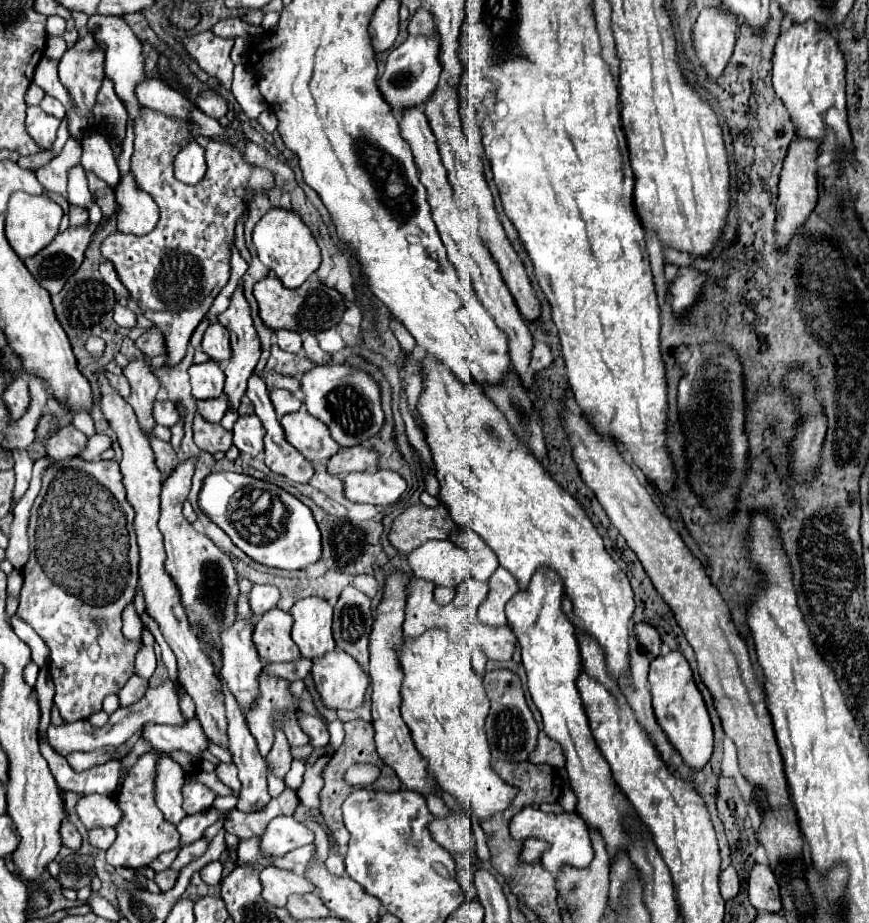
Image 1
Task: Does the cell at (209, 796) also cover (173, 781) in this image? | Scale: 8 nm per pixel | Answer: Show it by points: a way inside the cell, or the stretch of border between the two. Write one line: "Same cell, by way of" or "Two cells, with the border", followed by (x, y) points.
Two cells, with the border (185, 778), (184, 785), (182, 788), (182, 794), (184, 799), (183, 809), (184, 812), (188, 813), (188, 815)

